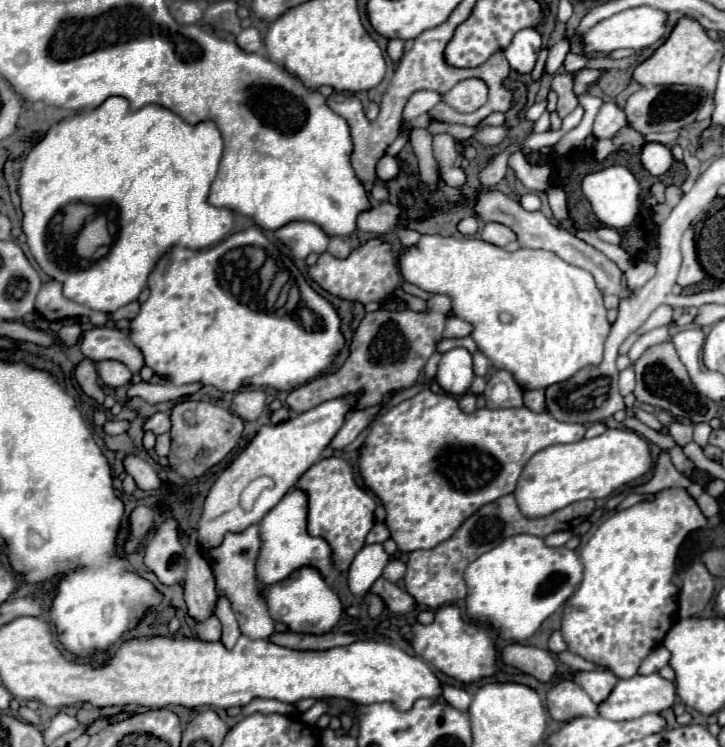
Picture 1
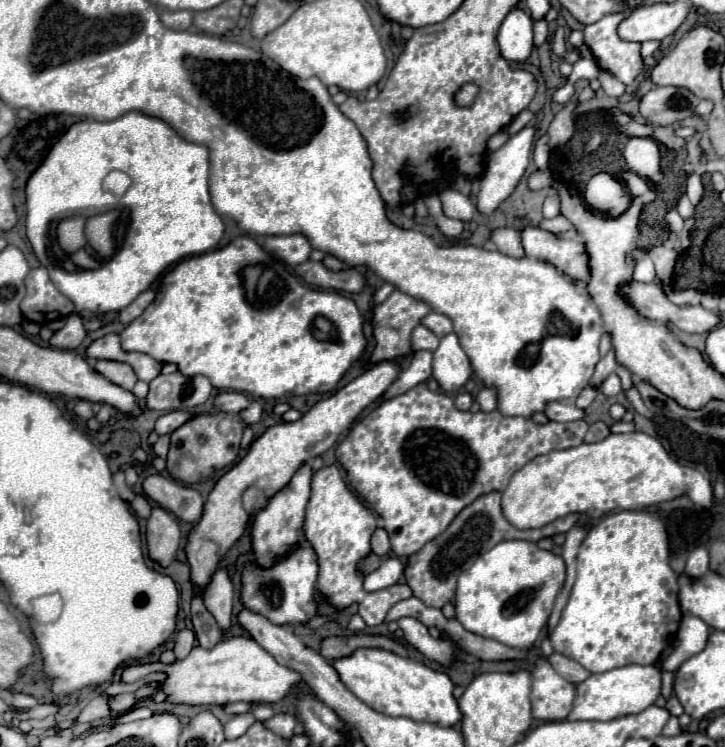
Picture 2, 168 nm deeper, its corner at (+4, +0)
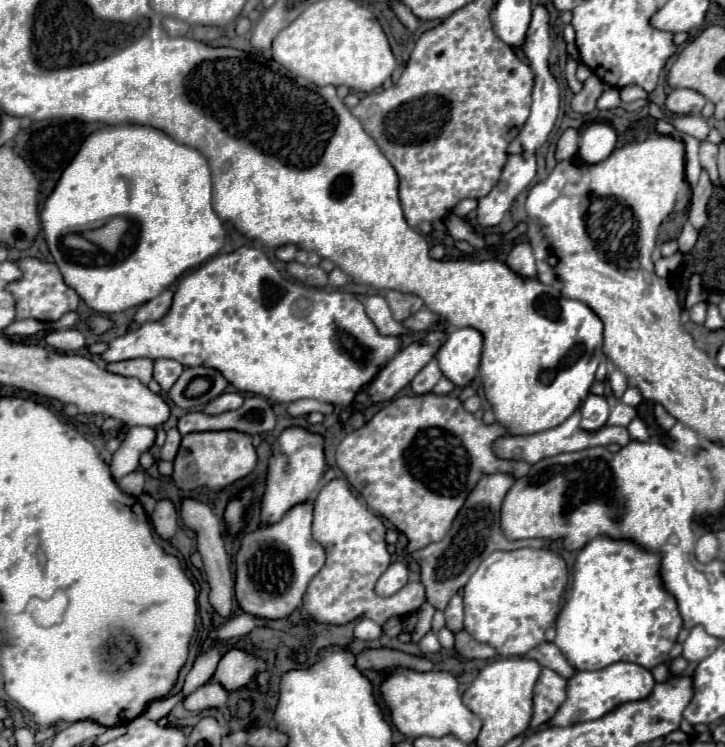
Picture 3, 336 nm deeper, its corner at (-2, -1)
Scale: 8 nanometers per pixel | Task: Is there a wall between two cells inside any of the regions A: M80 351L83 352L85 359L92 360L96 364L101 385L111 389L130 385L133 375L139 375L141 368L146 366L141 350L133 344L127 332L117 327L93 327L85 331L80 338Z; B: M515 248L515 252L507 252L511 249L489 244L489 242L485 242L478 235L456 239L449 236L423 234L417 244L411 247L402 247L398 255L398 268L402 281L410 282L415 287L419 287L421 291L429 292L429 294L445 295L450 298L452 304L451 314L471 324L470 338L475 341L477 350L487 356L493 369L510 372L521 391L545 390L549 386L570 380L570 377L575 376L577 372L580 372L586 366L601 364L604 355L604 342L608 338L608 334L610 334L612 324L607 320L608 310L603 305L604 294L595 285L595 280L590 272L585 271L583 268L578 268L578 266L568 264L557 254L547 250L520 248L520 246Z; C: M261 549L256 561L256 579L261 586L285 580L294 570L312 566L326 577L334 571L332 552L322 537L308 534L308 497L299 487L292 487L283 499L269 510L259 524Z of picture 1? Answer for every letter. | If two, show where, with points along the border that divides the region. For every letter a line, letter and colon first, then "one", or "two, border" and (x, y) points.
A: two, border (96, 364), (102, 359), (116, 359), (133, 374)
B: one
C: one

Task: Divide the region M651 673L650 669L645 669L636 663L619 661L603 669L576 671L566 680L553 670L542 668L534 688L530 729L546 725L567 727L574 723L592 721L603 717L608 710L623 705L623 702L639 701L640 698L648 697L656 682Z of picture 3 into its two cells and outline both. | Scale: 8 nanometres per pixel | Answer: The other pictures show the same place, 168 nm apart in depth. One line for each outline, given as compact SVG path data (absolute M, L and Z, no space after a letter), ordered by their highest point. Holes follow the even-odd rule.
M625 661L611 663L603 669L576 671L566 680L565 701L555 710L547 725L567 727L574 723L592 721L603 717L608 710L623 705L623 702L639 701L640 698L648 697L648 693L651 693L652 686L655 686L656 682L651 673L650 669Z
M542 668L534 688L533 718L530 729L546 726L555 710L565 701L567 681L555 671Z

